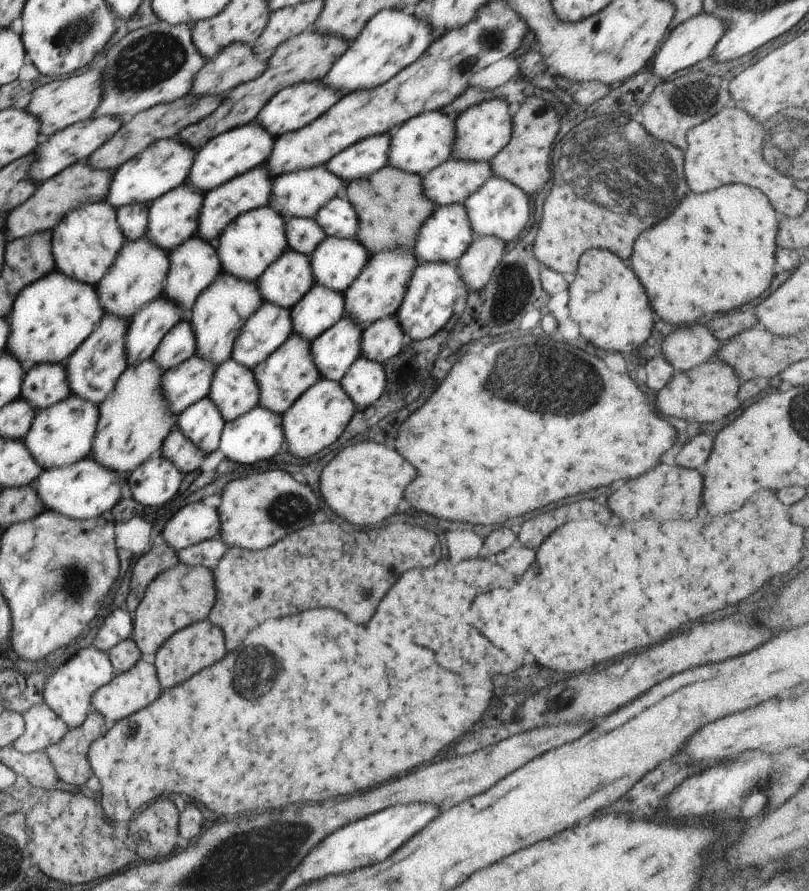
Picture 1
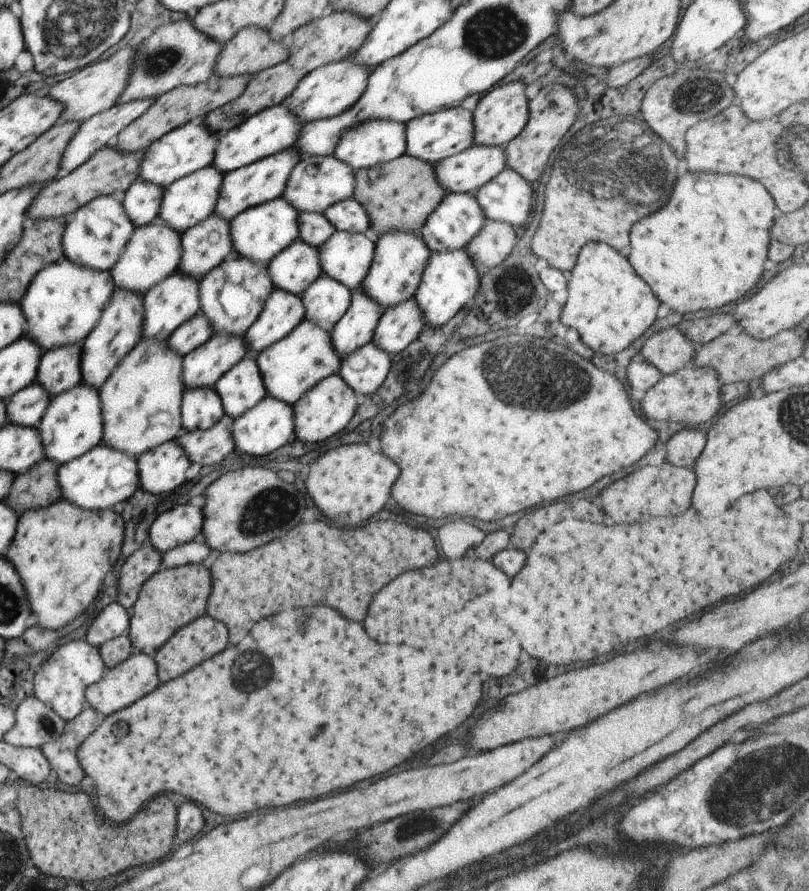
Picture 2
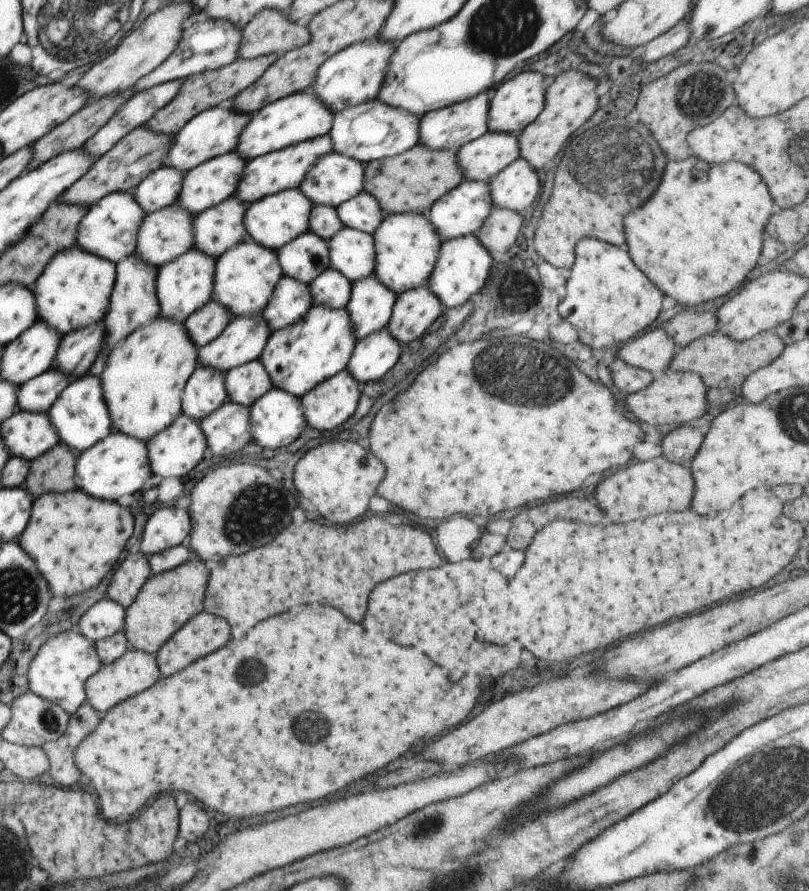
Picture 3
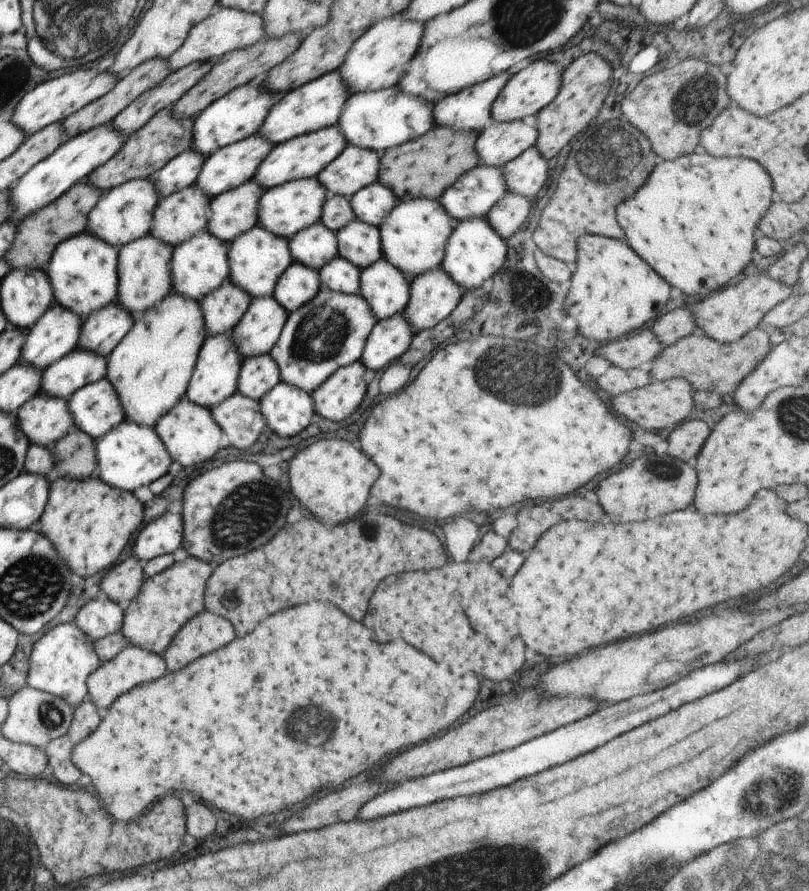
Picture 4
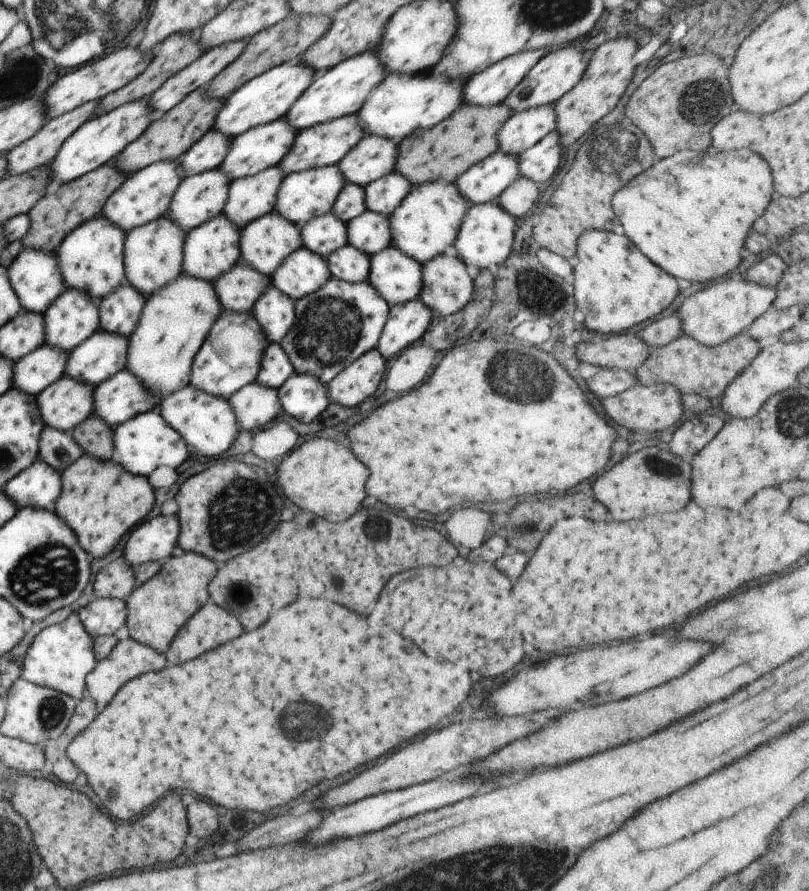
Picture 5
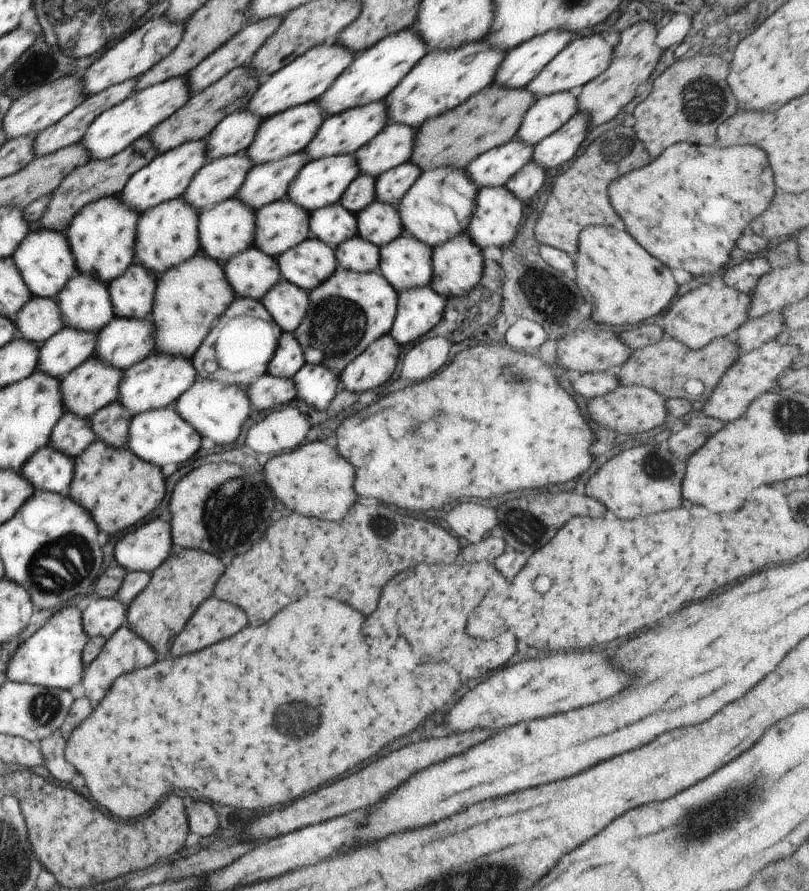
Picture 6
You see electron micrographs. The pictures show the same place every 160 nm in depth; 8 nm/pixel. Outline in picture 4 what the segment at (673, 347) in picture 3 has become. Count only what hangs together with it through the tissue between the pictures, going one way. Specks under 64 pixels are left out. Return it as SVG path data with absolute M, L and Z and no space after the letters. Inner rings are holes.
M652 330L636 331L630 336L595 345L595 355L602 357L613 366L624 370L648 368L652 366L664 346Z

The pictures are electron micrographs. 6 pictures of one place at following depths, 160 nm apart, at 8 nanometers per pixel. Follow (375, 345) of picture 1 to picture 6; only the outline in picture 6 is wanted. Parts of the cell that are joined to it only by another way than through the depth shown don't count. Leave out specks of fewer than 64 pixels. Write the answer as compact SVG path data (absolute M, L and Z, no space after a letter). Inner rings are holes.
M462 232L444 244L433 248L433 279L430 286L444 298L467 295L481 281L486 260L483 250L466 234Z

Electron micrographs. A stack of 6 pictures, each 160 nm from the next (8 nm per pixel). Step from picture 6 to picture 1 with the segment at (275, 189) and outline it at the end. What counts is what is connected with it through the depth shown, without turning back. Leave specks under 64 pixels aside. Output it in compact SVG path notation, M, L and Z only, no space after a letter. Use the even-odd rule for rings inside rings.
M195 235L168 254L170 269L161 295L168 298L168 300L172 300L182 310L182 316L187 316L185 320L190 320L190 312L196 300L198 300L200 292L204 292L221 274L221 263L218 260L215 248L215 244L208 244L206 240L202 240L202 238Z

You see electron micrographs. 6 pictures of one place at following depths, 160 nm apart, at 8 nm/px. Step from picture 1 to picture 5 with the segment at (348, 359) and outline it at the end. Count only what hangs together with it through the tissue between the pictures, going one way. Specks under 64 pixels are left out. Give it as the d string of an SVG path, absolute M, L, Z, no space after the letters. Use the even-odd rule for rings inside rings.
M392 244L370 257L369 281L390 307L420 296L423 265L415 258Z

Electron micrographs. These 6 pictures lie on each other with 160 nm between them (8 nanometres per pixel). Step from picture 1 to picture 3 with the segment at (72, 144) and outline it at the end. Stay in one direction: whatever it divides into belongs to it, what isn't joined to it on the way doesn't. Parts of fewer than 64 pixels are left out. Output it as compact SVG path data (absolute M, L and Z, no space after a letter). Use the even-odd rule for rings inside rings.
M174 79L173 81L153 86L152 88L136 93L129 101L102 127L92 138L89 138L82 148L98 160L106 154L120 139L123 139L135 128L146 125L147 122L159 111L162 110L183 86L184 80Z

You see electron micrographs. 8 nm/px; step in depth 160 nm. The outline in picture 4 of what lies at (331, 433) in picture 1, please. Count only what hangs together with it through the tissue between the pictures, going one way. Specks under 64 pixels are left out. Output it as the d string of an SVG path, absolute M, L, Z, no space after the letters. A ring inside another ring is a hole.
M356 360L356 362L340 367L334 374L331 374L311 393L316 413L328 420L344 420L352 412L356 412L358 406L360 406L360 402L362 402L362 398L366 394L366 387L368 386L364 379L366 370L366 366L360 360Z

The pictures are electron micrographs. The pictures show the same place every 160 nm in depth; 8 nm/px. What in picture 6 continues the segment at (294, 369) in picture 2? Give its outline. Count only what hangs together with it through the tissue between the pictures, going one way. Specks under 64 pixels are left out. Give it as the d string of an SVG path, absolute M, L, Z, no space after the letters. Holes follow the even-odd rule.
M337 268L332 276L309 291L309 297L308 312L294 336L303 348L306 363L323 364L338 374L374 340L390 333L397 315L397 292L379 271L359 273Z

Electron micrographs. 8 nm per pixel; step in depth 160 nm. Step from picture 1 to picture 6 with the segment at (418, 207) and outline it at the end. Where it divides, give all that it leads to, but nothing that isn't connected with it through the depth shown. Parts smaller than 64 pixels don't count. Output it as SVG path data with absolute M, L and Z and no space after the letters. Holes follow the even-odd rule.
M494 83L450 112L439 114L422 124L415 136L410 161L416 163L423 172L442 165L466 169L487 150L516 138L522 119L535 100L535 94L528 87L508 88Z

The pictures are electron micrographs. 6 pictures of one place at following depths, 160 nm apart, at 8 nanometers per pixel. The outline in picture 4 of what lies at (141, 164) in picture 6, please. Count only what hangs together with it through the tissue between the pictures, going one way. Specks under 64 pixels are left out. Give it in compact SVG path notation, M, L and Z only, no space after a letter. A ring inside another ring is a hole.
M87 180L81 181L60 196L56 202L24 218L24 224L20 224L17 228L16 238L4 256L11 270L26 270L26 268L46 270L52 254L64 240L85 232L89 213L96 207L102 194L103 192L100 192L96 186L88 184Z

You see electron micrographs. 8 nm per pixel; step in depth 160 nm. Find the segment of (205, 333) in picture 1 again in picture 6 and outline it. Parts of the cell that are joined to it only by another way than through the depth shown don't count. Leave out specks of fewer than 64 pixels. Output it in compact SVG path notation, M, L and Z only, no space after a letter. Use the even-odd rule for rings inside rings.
M288 196L256 211L255 245L275 259L311 236L310 213Z

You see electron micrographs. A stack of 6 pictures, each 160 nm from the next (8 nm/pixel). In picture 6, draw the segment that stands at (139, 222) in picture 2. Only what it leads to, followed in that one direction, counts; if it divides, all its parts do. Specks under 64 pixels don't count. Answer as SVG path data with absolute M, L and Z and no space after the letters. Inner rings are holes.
M242 109L229 114L207 136L207 162L246 152L263 123L258 113Z

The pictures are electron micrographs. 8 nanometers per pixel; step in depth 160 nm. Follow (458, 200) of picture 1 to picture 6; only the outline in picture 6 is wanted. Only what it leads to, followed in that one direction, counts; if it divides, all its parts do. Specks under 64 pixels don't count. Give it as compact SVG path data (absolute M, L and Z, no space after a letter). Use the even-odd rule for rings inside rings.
M576 91L557 92L536 98L522 119L516 138L534 146L579 112Z

